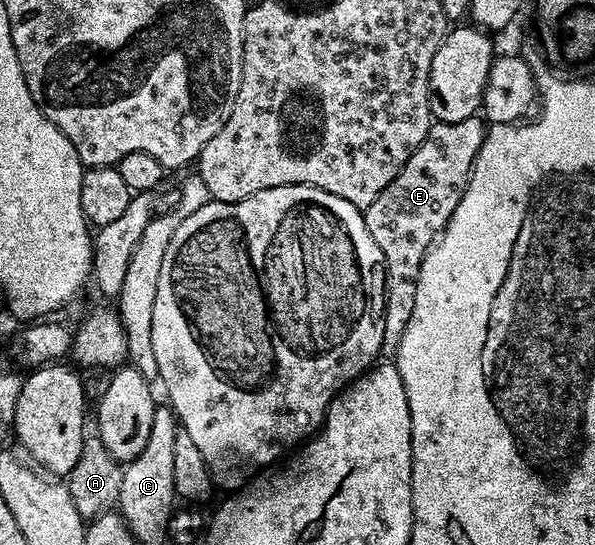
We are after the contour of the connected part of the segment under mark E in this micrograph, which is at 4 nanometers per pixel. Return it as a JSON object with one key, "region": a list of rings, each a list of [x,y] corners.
{"region":[[[480,115],[467,118],[455,126],[455,130],[433,130],[427,139],[411,154],[407,166],[399,170],[399,174],[386,188],[371,202],[371,206],[364,209],[365,225],[371,230],[371,238],[375,238],[375,246],[383,250],[385,259],[385,287],[387,299],[385,301],[385,328],[383,329],[383,342],[381,343],[381,356],[392,357],[401,345],[401,335],[411,318],[411,310],[415,302],[417,279],[423,258],[429,252],[438,235],[445,231],[449,219],[455,214],[459,202],[463,198],[465,188],[469,185],[469,176],[473,173],[473,163],[477,151],[485,140],[487,124]]]}

